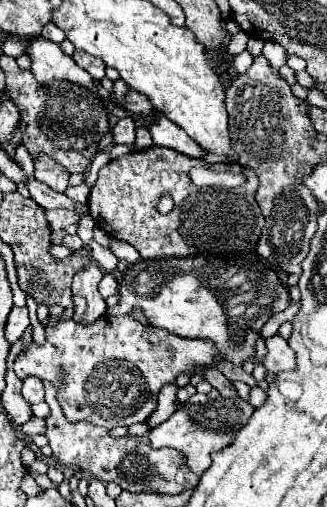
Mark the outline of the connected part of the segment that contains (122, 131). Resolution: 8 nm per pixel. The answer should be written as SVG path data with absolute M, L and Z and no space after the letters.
M124 117L116 123L116 129L114 131L114 143L126 143L126 145L132 145L134 139L136 139L136 127L134 127L134 121L130 117Z

